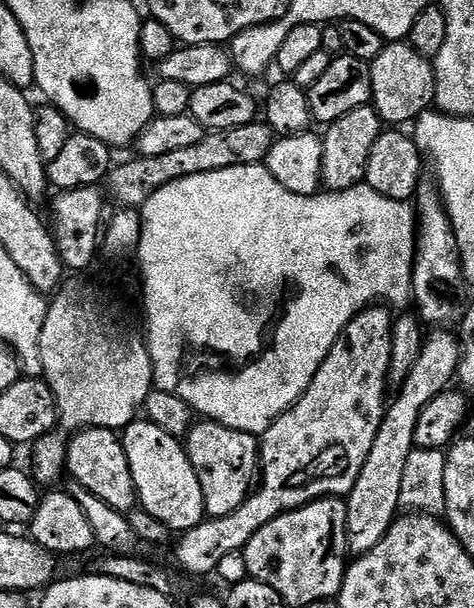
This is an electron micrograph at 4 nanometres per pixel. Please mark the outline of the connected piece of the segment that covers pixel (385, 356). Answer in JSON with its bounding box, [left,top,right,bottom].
[177,304,394,575]

